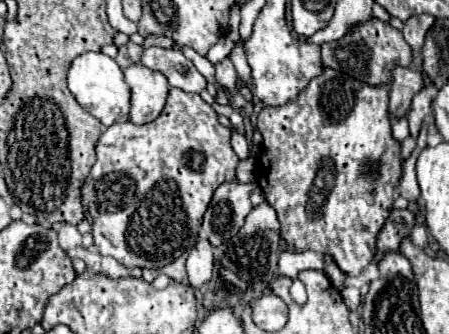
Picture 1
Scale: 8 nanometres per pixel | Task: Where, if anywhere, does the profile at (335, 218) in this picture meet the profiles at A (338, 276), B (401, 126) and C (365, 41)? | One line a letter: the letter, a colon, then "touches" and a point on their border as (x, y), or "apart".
A: touches (336, 263)
B: touches (393, 134)
C: touches (355, 78)

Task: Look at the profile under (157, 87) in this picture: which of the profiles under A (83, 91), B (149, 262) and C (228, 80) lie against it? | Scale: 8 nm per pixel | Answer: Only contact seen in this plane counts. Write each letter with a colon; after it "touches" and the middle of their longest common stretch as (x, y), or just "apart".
A: touches (129, 93)
B: touches (156, 117)
C: apart

